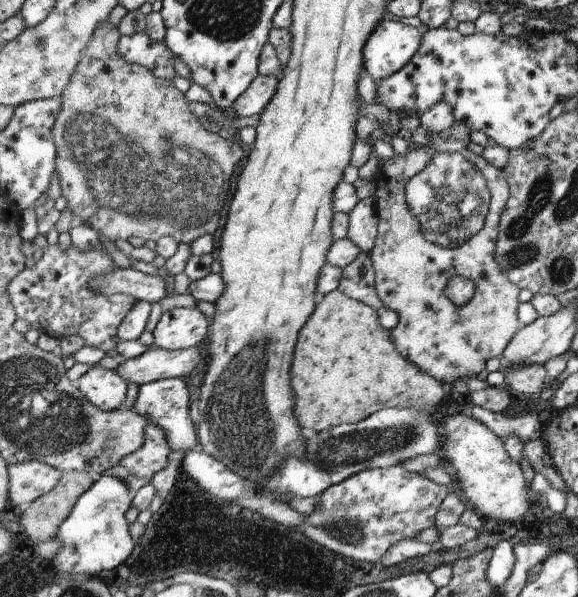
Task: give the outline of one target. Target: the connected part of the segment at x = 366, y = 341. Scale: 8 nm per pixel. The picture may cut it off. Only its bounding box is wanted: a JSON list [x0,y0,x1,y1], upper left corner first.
[291,290,444,432]

